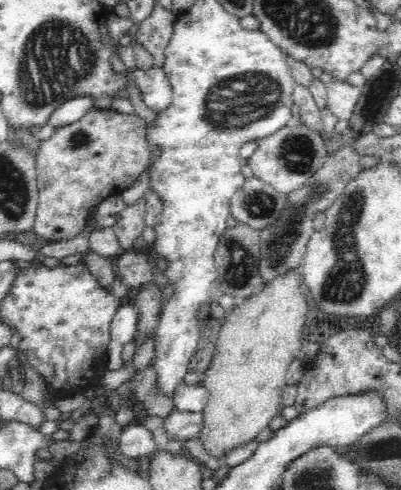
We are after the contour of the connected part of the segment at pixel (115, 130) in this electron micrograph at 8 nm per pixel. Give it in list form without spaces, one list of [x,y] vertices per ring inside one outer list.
[[[89,107],[69,124],[56,128],[52,136],[41,142],[36,158],[39,204],[33,232],[37,236],[56,241],[75,236],[85,225],[87,216],[105,197],[129,188],[150,163],[151,151],[147,136],[148,125],[139,114],[119,112],[115,107]]]

